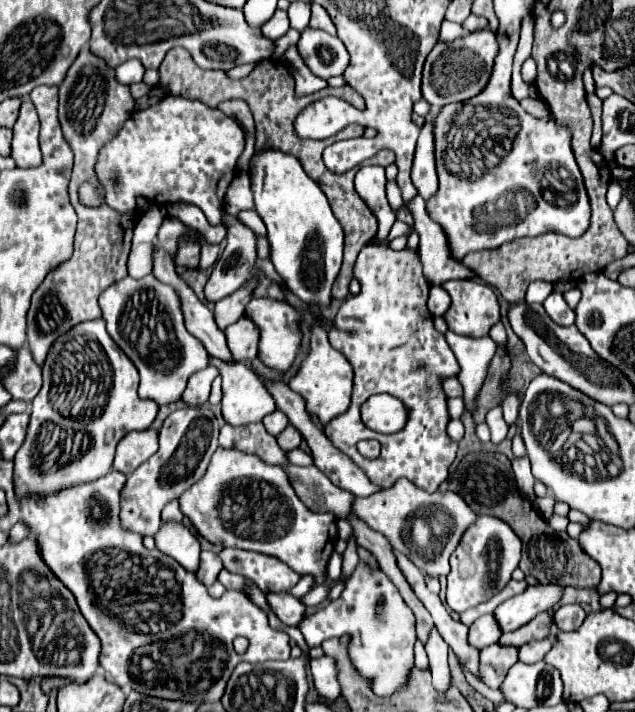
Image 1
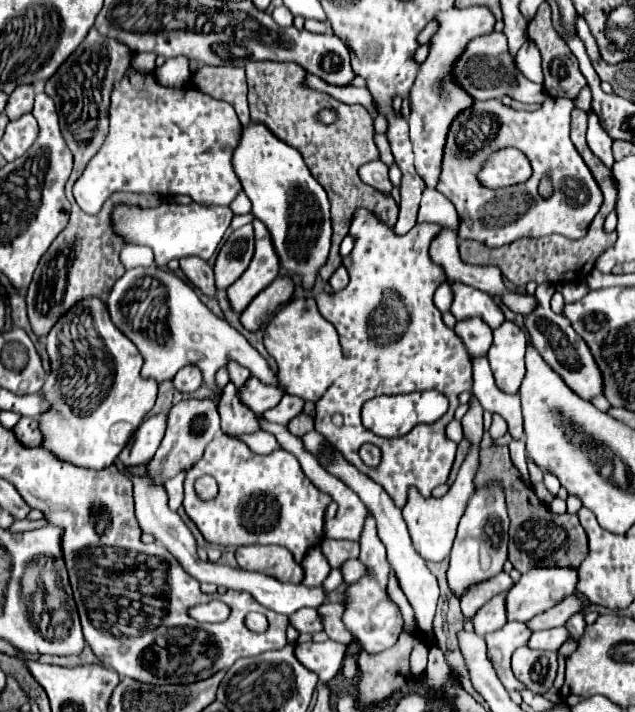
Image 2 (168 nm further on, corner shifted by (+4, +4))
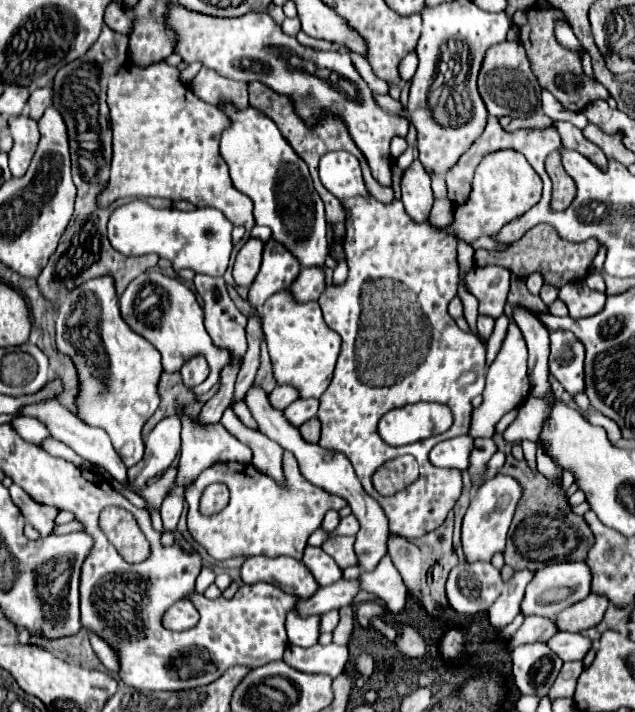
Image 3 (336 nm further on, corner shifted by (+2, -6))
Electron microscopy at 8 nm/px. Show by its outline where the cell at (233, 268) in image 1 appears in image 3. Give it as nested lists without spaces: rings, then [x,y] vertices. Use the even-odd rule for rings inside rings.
[[[250,238],[236,256],[234,262],[234,280],[238,286],[250,286],[262,264],[264,242],[260,238]]]

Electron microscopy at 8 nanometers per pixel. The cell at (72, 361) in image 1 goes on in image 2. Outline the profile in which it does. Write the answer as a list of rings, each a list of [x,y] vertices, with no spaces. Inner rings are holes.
[[[82,300],[76,304],[46,336],[50,372],[42,386],[42,398],[50,408],[38,418],[42,448],[74,466],[104,470],[114,464],[126,442],[116,444],[110,438],[114,424],[126,422],[134,430],[152,410],[158,384],[142,380],[142,356],[114,324],[100,300]]]

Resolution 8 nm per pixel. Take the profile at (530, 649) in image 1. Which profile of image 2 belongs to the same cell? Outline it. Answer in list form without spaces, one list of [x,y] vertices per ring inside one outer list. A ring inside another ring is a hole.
[[[566,628],[540,630],[540,632],[534,632],[530,636],[528,648],[534,648],[534,650],[558,650],[566,638],[568,638]]]

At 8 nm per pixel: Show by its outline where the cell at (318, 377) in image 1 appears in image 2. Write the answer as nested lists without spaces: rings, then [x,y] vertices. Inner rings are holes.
[[[298,298],[276,312],[264,332],[266,350],[278,362],[278,380],[288,394],[318,402],[344,374],[344,354],[334,326],[324,320],[314,298]]]

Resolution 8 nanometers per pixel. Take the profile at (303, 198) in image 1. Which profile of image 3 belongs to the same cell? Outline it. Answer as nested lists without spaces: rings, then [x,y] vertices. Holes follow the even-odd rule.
[[[220,102],[216,108],[230,120],[230,126],[222,132],[220,154],[230,168],[234,188],[254,202],[256,224],[272,228],[274,240],[282,242],[304,268],[324,266],[328,256],[324,204],[312,186],[304,160],[292,150],[276,124],[260,110],[252,106],[236,108],[232,102]]]

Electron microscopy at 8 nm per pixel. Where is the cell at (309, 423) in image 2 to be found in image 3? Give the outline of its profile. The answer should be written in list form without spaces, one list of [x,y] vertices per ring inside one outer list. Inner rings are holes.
[[[310,418],[308,422],[304,422],[304,424],[300,426],[300,434],[302,434],[302,438],[304,438],[306,442],[316,444],[316,442],[320,440],[320,420],[318,420],[318,418]]]

